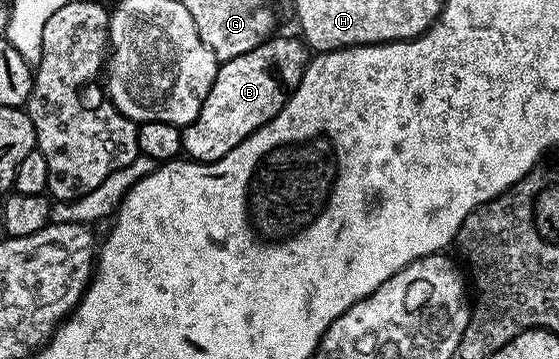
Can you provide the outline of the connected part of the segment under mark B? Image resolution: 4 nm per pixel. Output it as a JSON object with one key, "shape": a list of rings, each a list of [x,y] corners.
{"shape":[[[271,36],[252,48],[252,52],[219,65],[216,80],[196,120],[182,130],[183,151],[193,161],[220,160],[220,156],[232,152],[252,131],[259,130],[282,111],[290,91],[295,90],[304,76],[308,47],[301,37],[278,37]]]}

